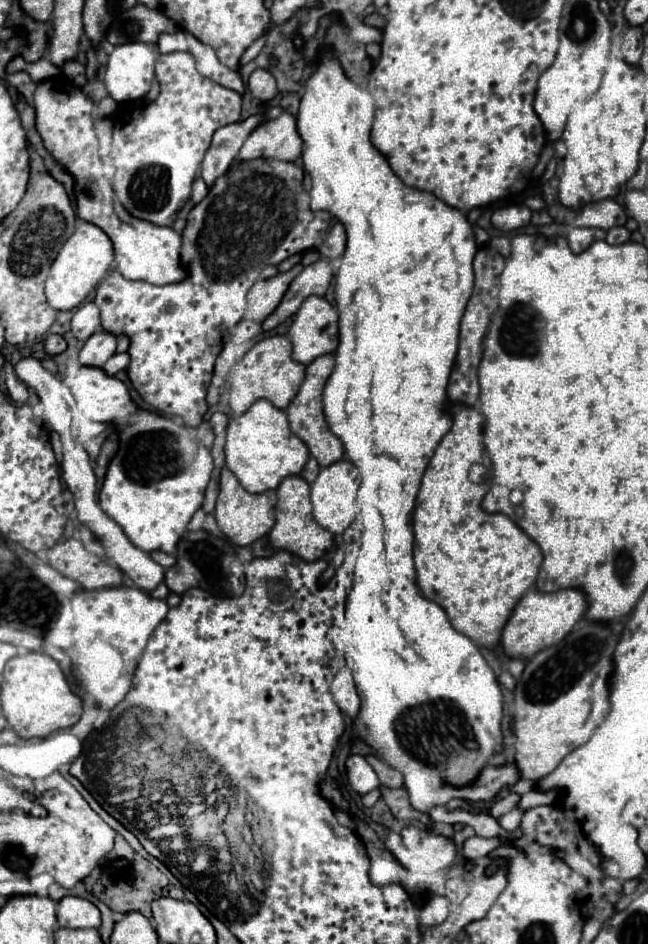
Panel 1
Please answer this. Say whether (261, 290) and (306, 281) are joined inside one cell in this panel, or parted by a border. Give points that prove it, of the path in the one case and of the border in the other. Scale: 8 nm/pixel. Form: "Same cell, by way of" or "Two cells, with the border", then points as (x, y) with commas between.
Two cells, with the border (261, 322), (276, 310), (282, 297), (286, 294), (290, 283), (303, 271), (303, 266)

